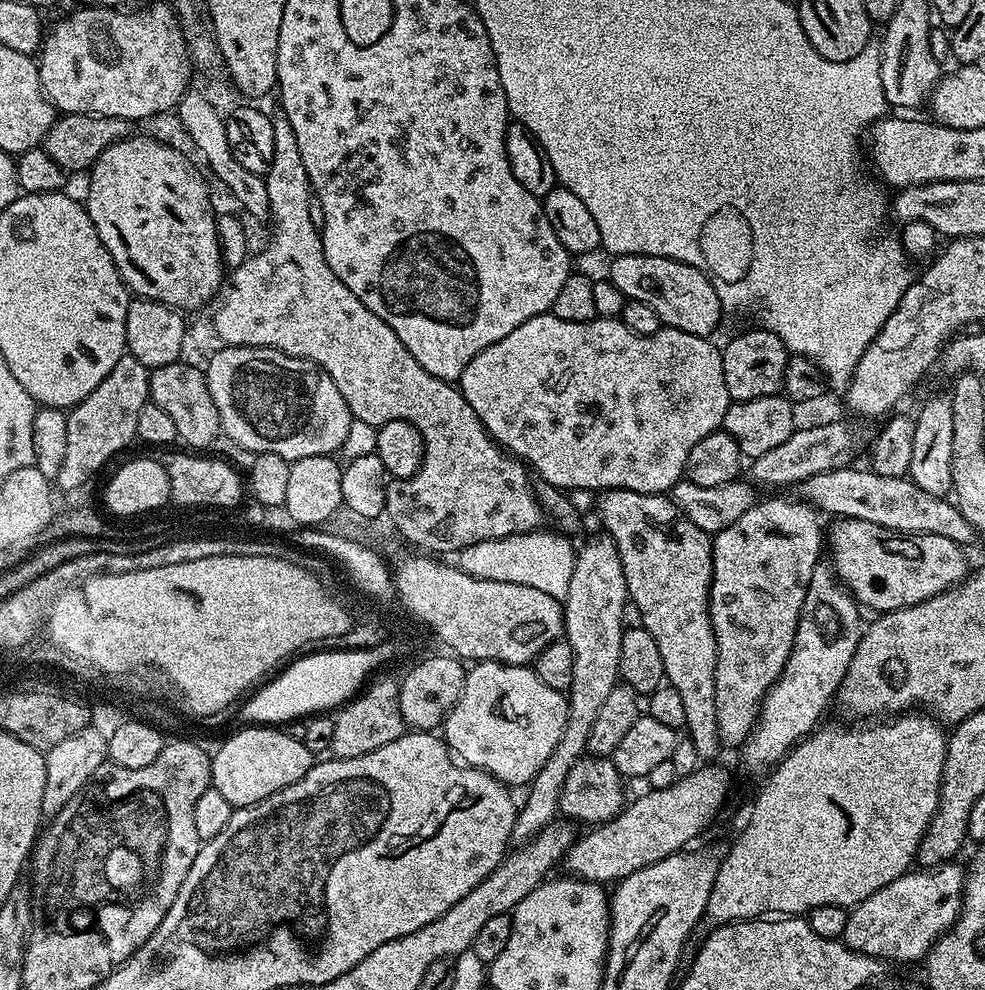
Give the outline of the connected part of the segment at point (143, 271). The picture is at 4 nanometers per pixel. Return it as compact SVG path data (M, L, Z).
M144 134L133 135L110 146L92 165L86 199L90 222L94 222L102 246L106 246L129 289L137 297L157 300L177 310L211 305L226 279L226 265L220 256L220 239L216 233L214 200L208 197L203 174L188 159L169 144L150 140Z

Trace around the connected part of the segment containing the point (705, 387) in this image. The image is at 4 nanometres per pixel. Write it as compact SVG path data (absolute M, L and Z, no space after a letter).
M545 314L522 322L522 326L518 326L518 330L510 330L510 334L506 334L506 338L498 338L498 342L494 342L494 346L486 346L486 350L482 350L482 354L474 357L470 366L466 366L466 370L462 370L458 387L460 393L466 398L466 402L470 402L474 414L478 414L478 418L489 436L513 457L523 461L539 479L553 484L555 488L565 490L625 488L651 496L668 494L685 475L690 450L694 450L694 446L698 446L698 442L702 442L702 438L706 438L706 434L721 431L726 418L726 410L730 403L726 390L726 374L722 374L721 349L715 348L711 344L712 342L711 339L686 334L682 330L667 326L660 327L658 334L635 336L619 318L566 322L557 316Z

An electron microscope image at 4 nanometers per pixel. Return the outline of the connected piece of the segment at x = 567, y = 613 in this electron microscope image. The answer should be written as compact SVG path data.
M599 534L576 554L574 575L570 577L570 590L562 602L564 609L563 635L574 650L574 682L568 687L568 716L566 729L559 739L555 753L546 760L546 766L538 772L529 785L525 804L517 811L512 837L526 842L553 823L559 815L561 792L567 774L587 751L590 730L598 718L599 707L606 703L610 690L618 682L622 634L626 627L624 607L629 607L630 597L626 586L626 574L622 570L620 551L612 537Z

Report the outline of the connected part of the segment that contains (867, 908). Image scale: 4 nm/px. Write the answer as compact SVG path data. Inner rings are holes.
M959 863L937 864L927 870L909 870L894 878L890 886L882 886L870 898L856 905L848 913L843 941L856 952L891 960L923 961L936 939L949 932L960 916L964 899L964 873Z

